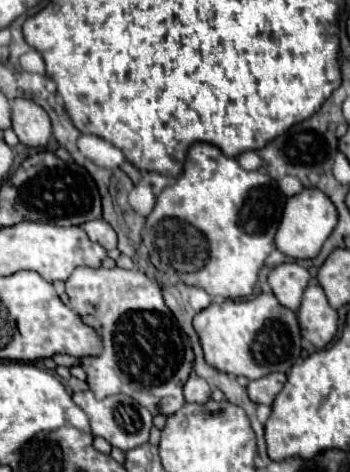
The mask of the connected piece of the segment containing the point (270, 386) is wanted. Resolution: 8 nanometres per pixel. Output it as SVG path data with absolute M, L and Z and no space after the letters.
M274 372L274 374L268 374L268 376L264 376L264 378L252 380L252 382L248 384L248 396L250 396L250 400L256 402L256 404L272 406L276 394L282 390L284 384L286 384L286 374Z

